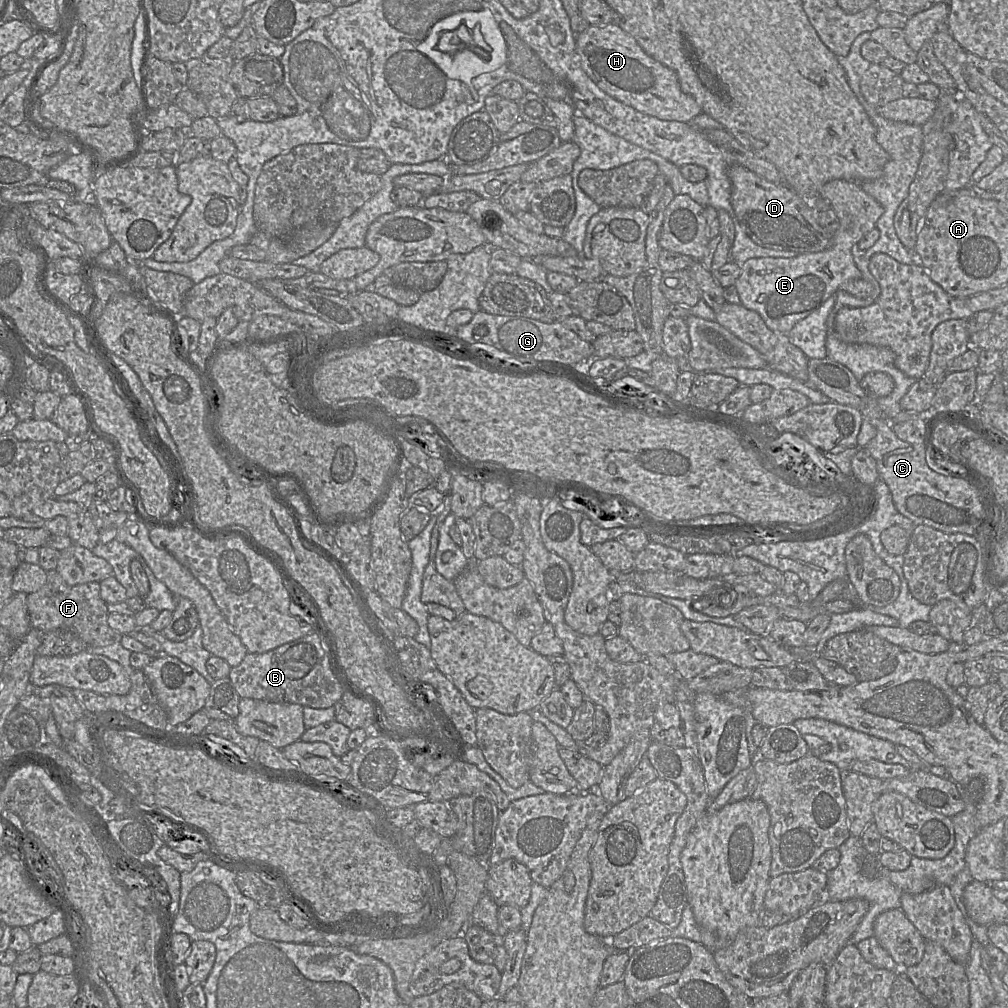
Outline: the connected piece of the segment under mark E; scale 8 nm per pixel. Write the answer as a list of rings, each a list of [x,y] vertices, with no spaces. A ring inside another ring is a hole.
[[[831,180],[819,188],[817,195],[829,202],[839,220],[830,245],[820,252],[791,258],[750,258],[741,264],[740,275],[734,283],[740,303],[757,312],[771,330],[780,333],[788,334],[798,321],[811,314],[838,290],[861,299],[872,294],[872,285],[862,277],[854,262],[853,247],[857,247],[859,240],[876,227],[884,212],[883,206],[855,181]]]

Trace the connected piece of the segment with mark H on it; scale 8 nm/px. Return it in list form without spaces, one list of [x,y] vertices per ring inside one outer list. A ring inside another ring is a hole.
[[[619,25],[587,26],[576,36],[575,42],[586,74],[613,98],[661,120],[691,123],[702,113],[695,99],[682,91],[676,73],[649,56]]]

